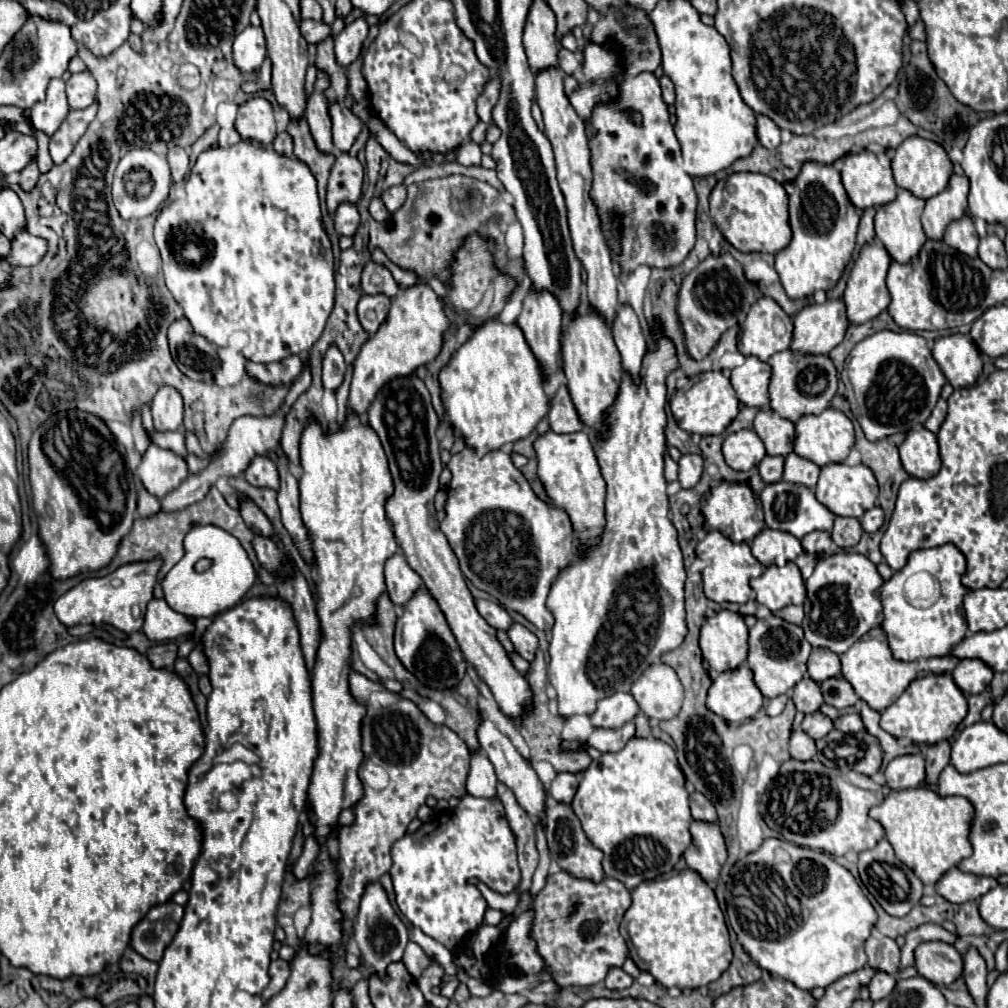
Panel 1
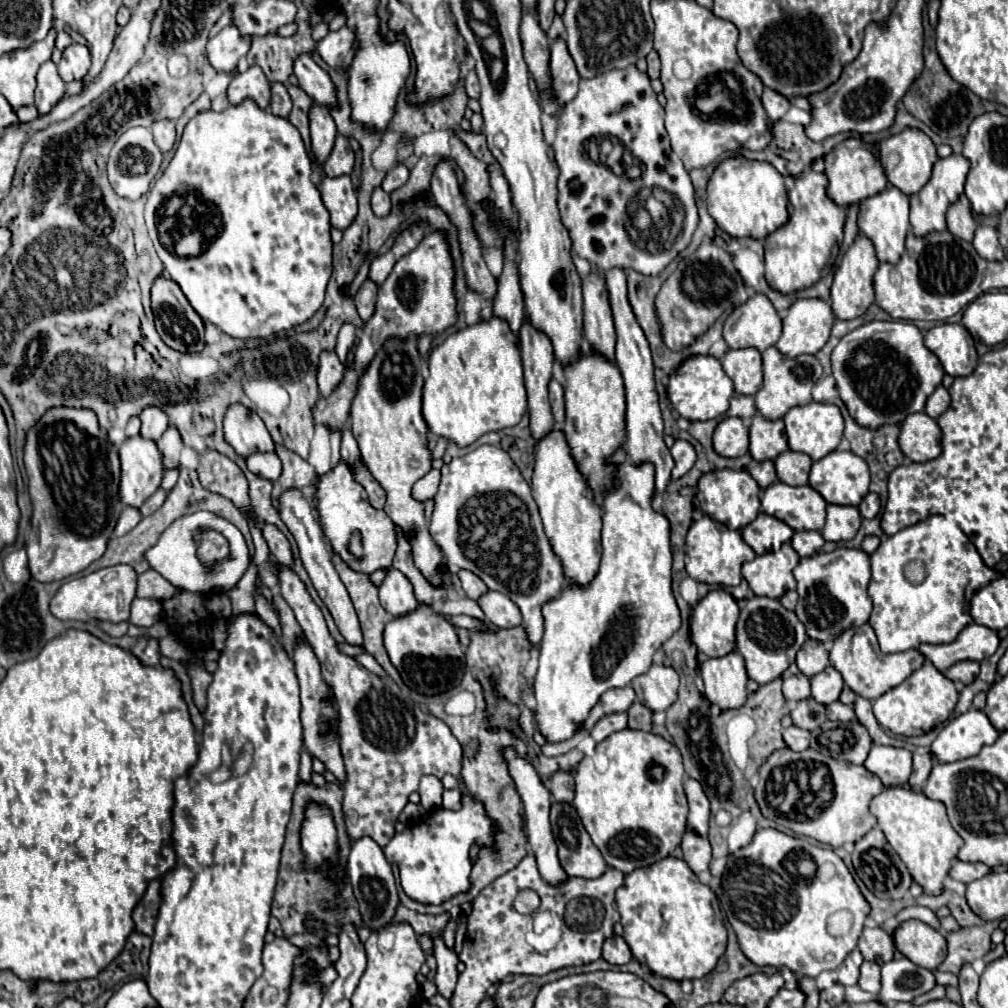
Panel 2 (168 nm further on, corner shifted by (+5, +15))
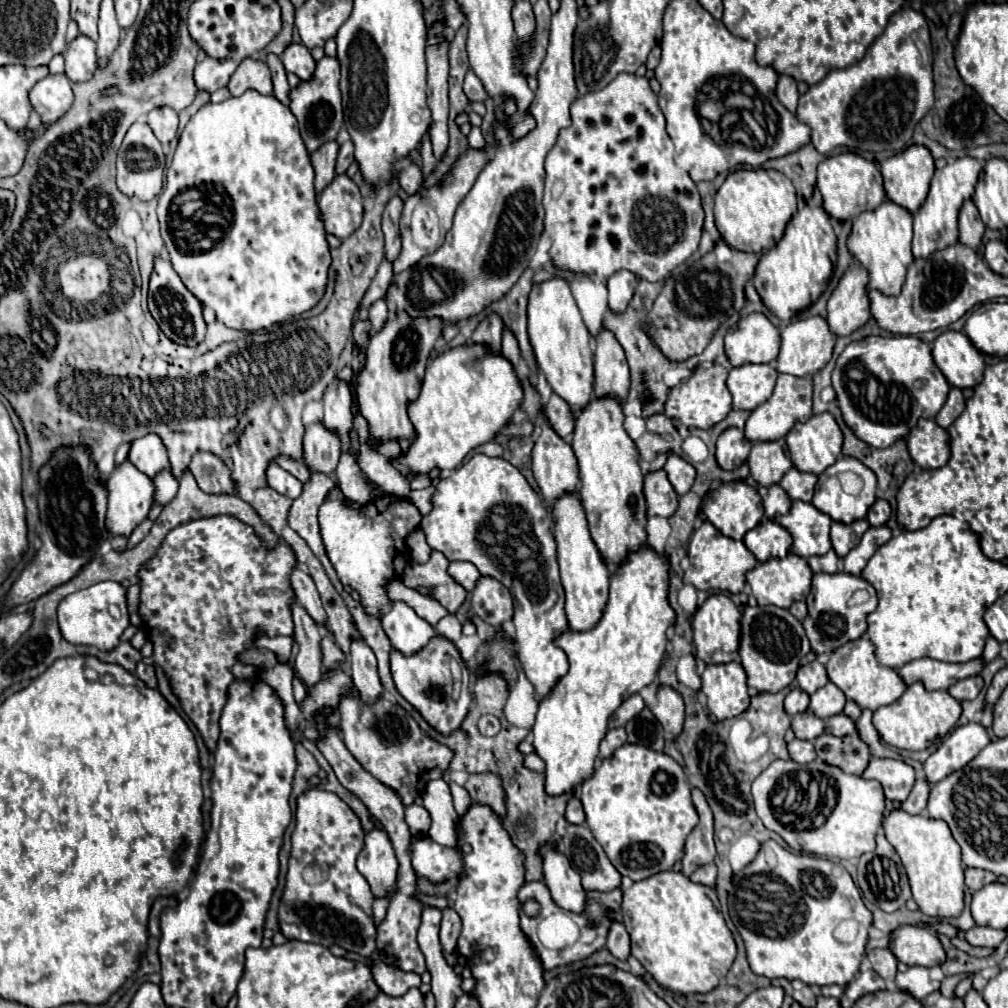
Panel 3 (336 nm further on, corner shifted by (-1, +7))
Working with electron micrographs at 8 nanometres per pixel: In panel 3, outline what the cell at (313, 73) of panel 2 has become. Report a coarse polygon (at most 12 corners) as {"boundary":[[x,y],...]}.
{"boundary":[[291,42],[281,54],[287,72],[311,78],[311,52]]}

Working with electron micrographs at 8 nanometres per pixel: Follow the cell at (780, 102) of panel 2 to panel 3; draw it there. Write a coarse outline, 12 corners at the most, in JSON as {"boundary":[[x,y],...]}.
{"boundary":[[781,74],[777,96],[789,112],[799,98],[795,78]]}

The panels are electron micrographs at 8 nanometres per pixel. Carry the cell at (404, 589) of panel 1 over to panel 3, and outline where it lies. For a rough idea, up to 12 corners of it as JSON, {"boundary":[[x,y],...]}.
{"boundary":[[393,602],[381,626],[393,648],[413,656],[435,628],[405,602]]}

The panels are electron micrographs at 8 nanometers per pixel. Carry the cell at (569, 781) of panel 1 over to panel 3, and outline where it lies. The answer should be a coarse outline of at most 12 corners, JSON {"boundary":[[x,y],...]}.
{"boundary":[[575,796],[567,804],[569,824],[585,822],[583,806]]}

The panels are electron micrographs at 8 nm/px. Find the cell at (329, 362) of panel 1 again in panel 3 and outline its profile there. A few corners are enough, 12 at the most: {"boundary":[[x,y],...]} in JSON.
{"boundary":[[333,380],[323,394],[323,426],[351,452],[353,414],[347,384]]}

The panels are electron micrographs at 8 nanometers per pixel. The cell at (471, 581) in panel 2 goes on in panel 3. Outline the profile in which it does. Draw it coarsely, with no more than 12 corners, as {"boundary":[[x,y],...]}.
{"boundary":[[449,562],[449,576],[467,592],[479,580],[479,570],[467,562]]}

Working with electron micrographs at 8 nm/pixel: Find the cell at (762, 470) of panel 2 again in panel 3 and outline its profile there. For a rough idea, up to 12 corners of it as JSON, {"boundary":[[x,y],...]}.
{"boundary":[[773,484],[757,488],[765,516],[775,518],[791,508],[787,492]]}

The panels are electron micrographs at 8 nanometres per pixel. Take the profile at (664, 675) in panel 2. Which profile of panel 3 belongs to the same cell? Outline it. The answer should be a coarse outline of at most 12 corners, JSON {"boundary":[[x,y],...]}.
{"boundary":[[659,686],[651,706],[663,730],[673,738],[683,730],[683,698]]}

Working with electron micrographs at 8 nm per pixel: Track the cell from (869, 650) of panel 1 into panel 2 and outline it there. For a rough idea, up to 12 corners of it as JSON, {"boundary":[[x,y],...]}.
{"boundary":[[873,626],[845,630],[831,664],[875,700],[923,666],[919,650],[883,654]]}

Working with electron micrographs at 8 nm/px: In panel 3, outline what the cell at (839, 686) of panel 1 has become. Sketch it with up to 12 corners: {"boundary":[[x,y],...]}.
{"boundary":[[827,682],[811,694],[809,710],[821,720],[841,714],[845,702]]}

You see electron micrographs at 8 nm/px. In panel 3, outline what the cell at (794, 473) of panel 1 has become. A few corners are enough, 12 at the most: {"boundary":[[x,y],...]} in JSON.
{"boundary":[[791,468],[779,482],[791,500],[811,502],[815,474]]}

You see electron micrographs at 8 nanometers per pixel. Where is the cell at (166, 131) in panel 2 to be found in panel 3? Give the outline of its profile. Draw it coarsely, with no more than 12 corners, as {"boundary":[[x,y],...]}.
{"boundary":[[153,108],[147,124],[167,146],[177,134],[177,112]]}

